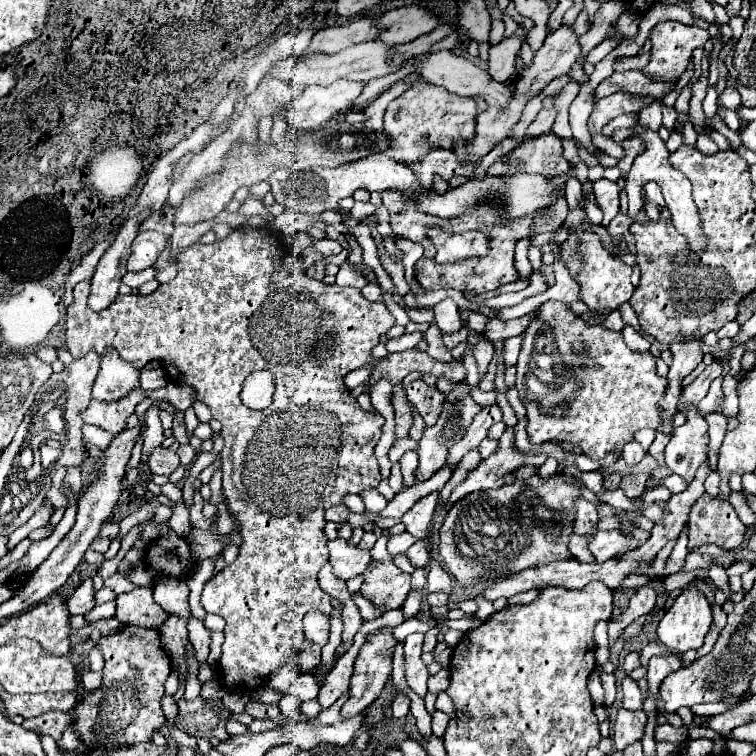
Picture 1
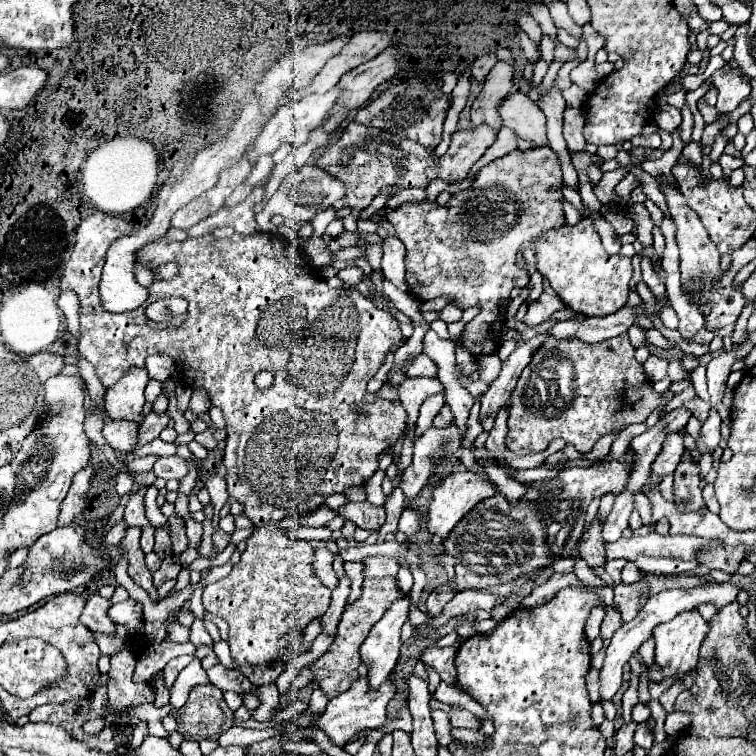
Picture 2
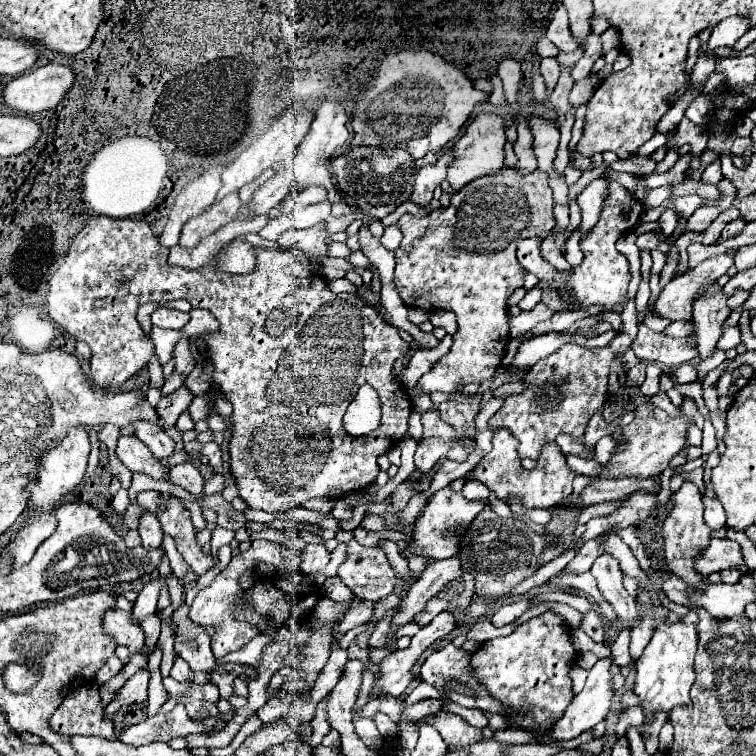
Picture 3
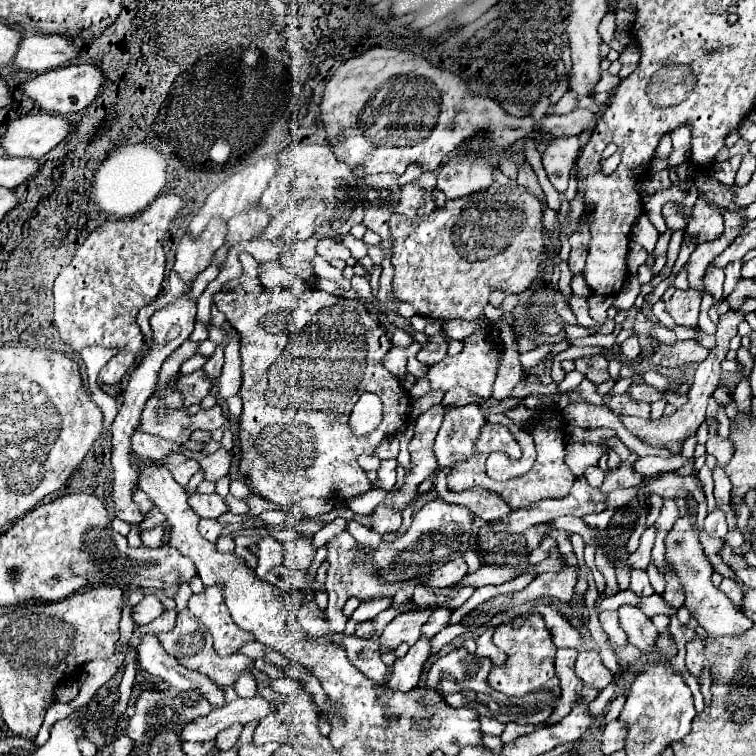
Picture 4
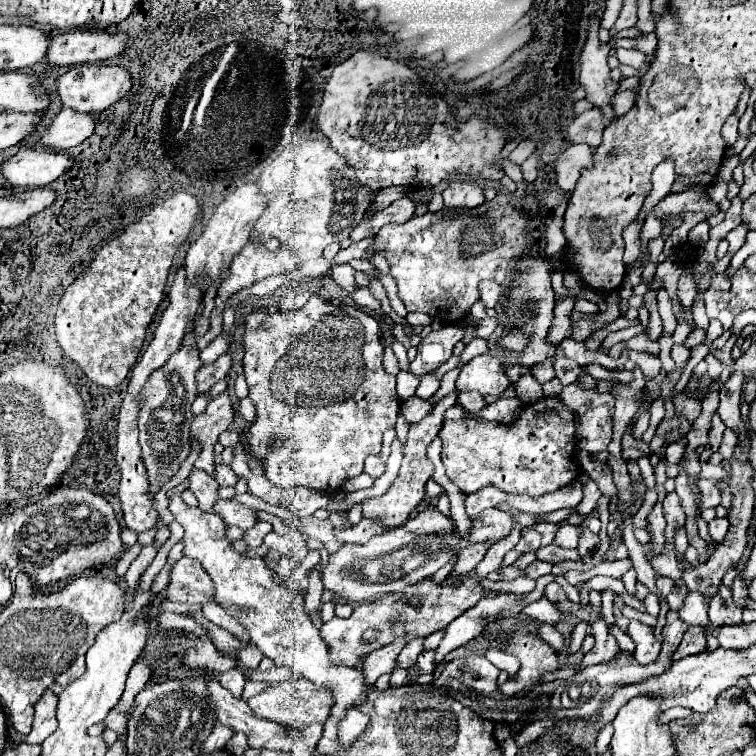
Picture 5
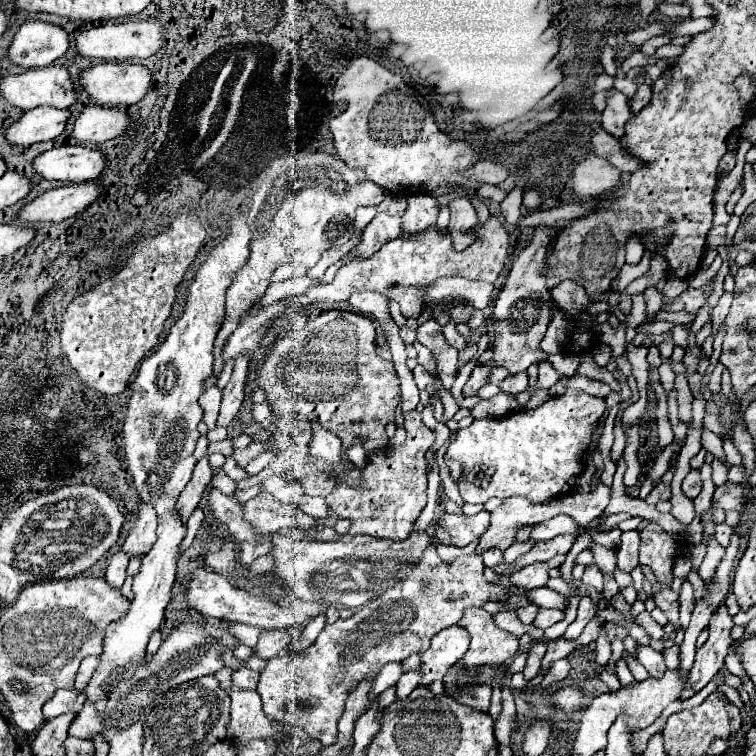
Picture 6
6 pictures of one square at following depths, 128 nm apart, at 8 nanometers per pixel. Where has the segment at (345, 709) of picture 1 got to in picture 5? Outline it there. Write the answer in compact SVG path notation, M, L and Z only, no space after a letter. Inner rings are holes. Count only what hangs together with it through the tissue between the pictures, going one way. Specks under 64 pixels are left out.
M478 542L478 544L468 544L460 554L458 554L458 560L454 564L454 574L464 574L464 572L470 572L476 568L476 564L484 558L484 554L488 552L488 548L492 546L494 542Z

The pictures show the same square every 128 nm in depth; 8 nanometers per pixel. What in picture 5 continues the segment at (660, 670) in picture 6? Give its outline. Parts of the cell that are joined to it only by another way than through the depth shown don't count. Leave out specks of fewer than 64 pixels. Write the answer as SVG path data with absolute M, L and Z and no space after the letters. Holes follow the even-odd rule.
M632 620L628 626L628 636L634 640L636 650L634 656L638 660L638 664L650 664L658 658L660 654L660 642L654 636L654 628Z

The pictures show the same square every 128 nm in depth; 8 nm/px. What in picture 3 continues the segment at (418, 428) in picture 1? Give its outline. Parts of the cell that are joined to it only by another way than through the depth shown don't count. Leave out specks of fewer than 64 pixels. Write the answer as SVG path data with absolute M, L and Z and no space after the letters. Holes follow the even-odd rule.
M502 168L502 172L496 176L478 178L472 184L464 186L460 192L452 194L450 206L440 210L438 220L432 220L430 226L426 226L424 218L416 218L412 214L404 214L398 220L396 226L402 230L404 238L400 242L400 248L396 250L394 286L402 302L426 312L450 310L458 318L458 332L453 336L450 351L430 368L430 372L420 378L418 388L422 388L426 394L454 394L458 392L458 386L466 386L470 382L482 384L484 380L494 376L510 340L506 300L516 288L522 288L524 284L524 268L516 260L516 246L520 240L534 236L544 240L554 224L552 190L548 184L548 176L540 170L524 176L514 168Z

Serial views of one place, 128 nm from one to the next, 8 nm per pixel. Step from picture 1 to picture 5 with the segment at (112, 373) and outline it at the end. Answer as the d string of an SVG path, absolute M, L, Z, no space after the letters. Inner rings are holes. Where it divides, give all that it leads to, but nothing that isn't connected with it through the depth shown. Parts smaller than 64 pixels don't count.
M198 468L192 470L188 482L190 482L190 490L194 492L194 496L196 496L198 502L200 502L198 508L216 514L214 504L216 504L216 500L218 500L218 488L220 488L218 482L216 482L214 478L210 478L206 472L198 470Z

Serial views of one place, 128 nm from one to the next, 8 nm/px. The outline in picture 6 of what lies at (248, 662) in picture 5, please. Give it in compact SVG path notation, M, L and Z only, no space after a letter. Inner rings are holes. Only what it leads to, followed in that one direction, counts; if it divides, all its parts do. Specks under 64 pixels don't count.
M282 628L282 630L262 630L258 646L256 646L256 654L260 658L274 658L278 654L282 654L288 644L292 642L292 628Z

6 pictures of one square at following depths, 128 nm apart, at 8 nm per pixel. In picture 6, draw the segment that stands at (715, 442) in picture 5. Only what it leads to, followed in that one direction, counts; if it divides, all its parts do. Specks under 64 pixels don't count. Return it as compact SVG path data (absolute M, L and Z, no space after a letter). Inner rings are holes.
M720 460L712 462L712 482L714 482L714 486L724 486L728 482L728 470L724 468L724 464Z

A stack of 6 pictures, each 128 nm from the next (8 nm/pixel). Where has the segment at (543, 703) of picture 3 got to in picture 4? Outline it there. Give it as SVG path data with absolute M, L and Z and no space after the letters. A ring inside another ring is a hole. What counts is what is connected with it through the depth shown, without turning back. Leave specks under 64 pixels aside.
M534 612L526 616L518 628L514 628L512 622L500 624L492 636L492 642L508 654L508 662L500 668L494 666L488 676L488 684L494 690L514 698L526 696L528 692L534 692L534 690L550 690L554 696L560 696L560 680L554 670L556 646L552 644L552 636L544 624L542 614Z

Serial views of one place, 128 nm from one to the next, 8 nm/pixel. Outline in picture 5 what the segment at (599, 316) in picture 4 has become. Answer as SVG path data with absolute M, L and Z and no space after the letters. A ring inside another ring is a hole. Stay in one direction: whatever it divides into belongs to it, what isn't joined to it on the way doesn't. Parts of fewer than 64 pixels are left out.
M642 324L630 326L623 330L619 330L614 332L614 334L610 334L604 342L602 342L602 348L604 348L604 352L608 352L616 342L627 341L641 333L645 333L647 331L647 326L643 326Z

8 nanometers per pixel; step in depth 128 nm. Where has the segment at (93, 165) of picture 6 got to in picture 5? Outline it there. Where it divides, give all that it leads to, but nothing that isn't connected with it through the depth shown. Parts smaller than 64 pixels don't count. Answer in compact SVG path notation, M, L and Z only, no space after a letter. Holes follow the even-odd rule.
M22 148L16 156L2 164L2 176L12 186L40 188L52 184L74 166L72 156L58 150L30 150Z

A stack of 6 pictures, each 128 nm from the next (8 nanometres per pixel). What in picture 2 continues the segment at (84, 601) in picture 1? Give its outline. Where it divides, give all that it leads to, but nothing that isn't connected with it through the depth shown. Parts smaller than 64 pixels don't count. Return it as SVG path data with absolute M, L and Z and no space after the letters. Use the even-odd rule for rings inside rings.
M90 594L86 600L86 606L84 606L84 612L80 616L80 622L84 626L88 626L92 632L114 636L116 624L112 622L112 618L108 618L110 606L112 604L108 600L104 600L100 594Z

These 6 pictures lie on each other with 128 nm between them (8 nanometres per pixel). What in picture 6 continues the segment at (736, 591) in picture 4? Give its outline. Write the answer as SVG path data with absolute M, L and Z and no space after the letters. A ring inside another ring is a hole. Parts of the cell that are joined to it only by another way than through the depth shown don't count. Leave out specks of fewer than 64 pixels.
M726 606L718 608L712 614L712 620L708 626L710 638L696 652L694 666L690 670L688 684L684 686L684 696L680 696L680 700L688 700L696 692L700 692L718 674L718 670L724 666L724 658L726 658L730 644L732 644L732 640L730 640L730 628L732 626L734 626L734 622L728 616Z

